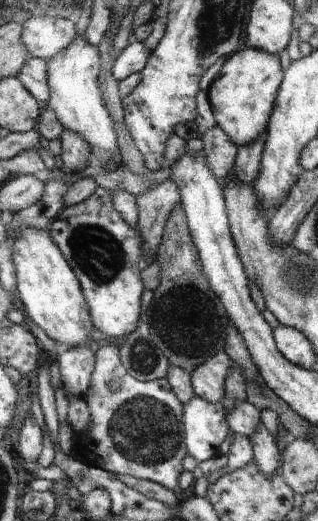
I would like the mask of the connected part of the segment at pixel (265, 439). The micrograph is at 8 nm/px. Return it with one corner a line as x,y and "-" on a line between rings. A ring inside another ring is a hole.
262,422
256,424
254,432
247,439
250,441
254,464
258,466
258,472
266,474
266,478
268,478
276,470
280,459
274,439
268,434
268,430
262,426

